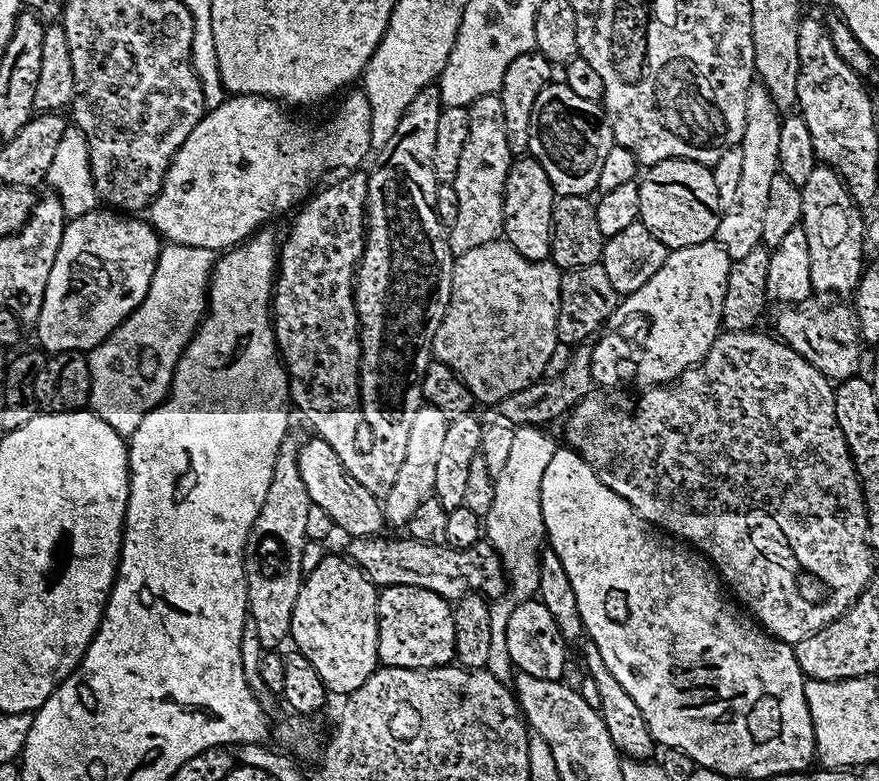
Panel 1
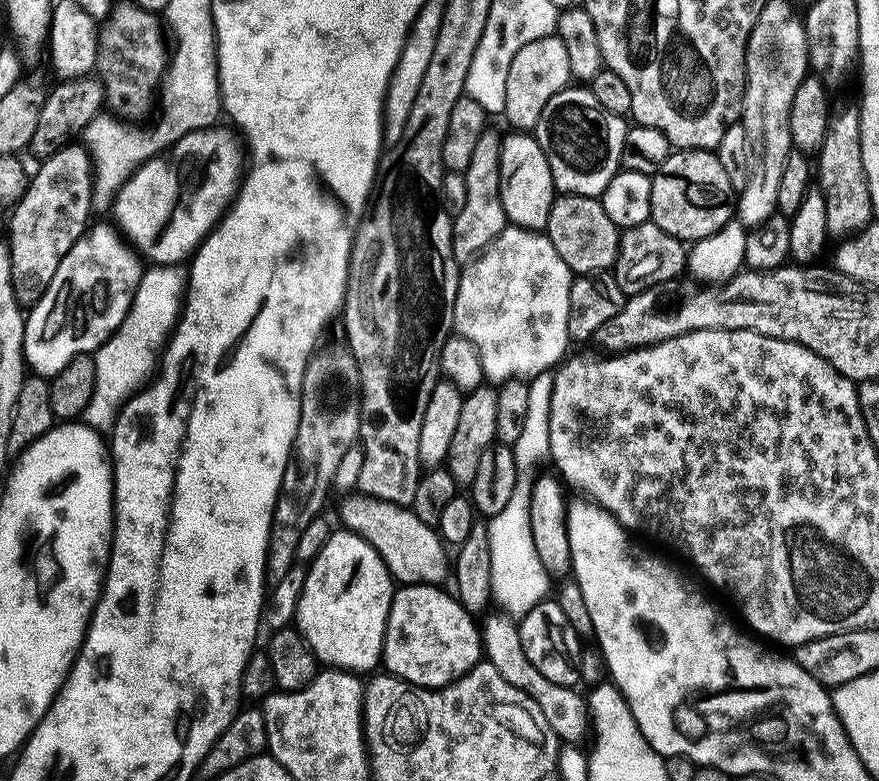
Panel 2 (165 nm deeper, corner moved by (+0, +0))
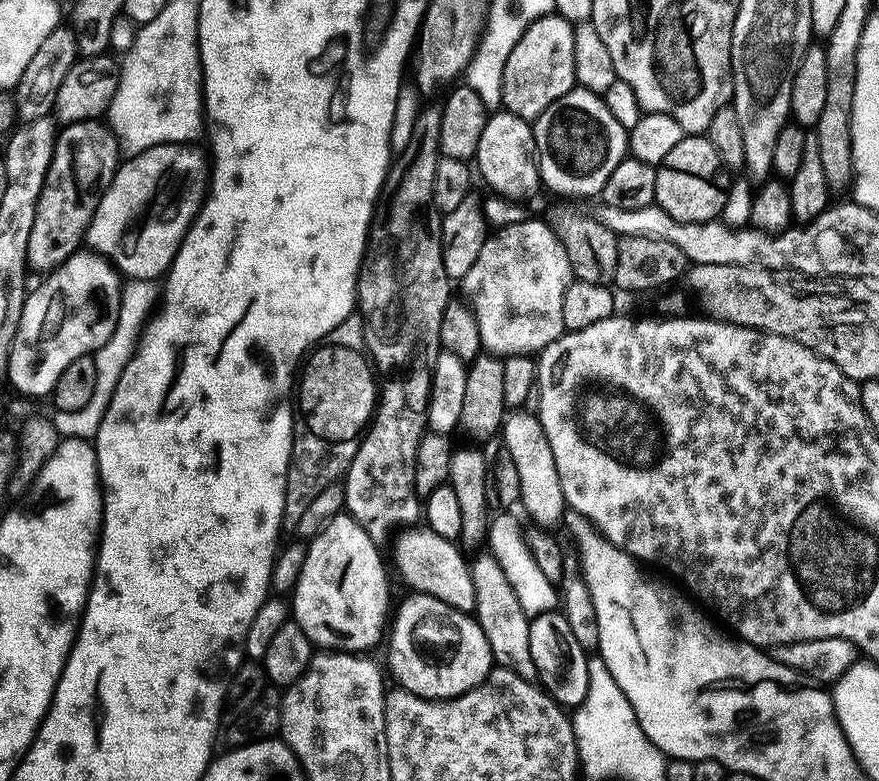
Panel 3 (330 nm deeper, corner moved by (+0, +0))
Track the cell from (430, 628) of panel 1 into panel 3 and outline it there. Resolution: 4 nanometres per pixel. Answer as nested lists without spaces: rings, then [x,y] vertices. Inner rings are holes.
[[[425,592],[408,594],[390,628],[391,624],[388,664],[395,683],[424,700],[452,700],[474,690],[492,673],[490,642],[486,642],[480,624],[438,598]]]

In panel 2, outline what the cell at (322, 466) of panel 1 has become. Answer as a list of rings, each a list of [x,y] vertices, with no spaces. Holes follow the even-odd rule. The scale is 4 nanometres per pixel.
[[[348,494],[340,504],[340,520],[349,532],[356,532],[382,558],[388,571],[401,585],[431,584],[443,585],[444,551],[437,529],[422,522],[412,512],[411,507],[391,504],[373,496]]]

